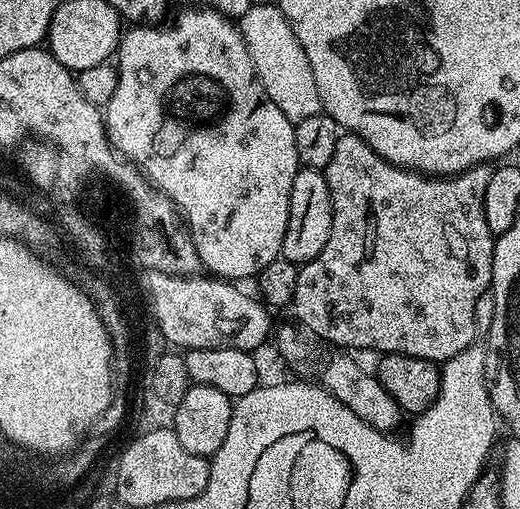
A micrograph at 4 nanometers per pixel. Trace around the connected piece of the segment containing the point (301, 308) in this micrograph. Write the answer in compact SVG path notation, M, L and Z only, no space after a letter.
M343 133L335 145L335 154L331 156L331 161L325 166L324 172L333 202L331 237L327 237L327 245L323 245L321 252L311 262L300 264L299 281L295 281L295 297L291 304L291 311L297 314L296 322L308 334L326 344L334 343L337 346L334 348L337 349L352 349L354 352L377 351L376 353L386 355L410 355L438 365L445 364L449 358L472 346L478 338L476 335L479 330L476 321L476 302L490 290L493 281L495 236L491 229L487 229L487 217L483 213L483 197L487 193L487 184L491 181L494 168L489 163L481 163L478 167L468 167L466 171L460 171L458 175L434 177L407 167L397 167L394 163L379 157L379 153L375 153L375 149L371 149L371 145L367 145L367 141L363 141L358 135Z

